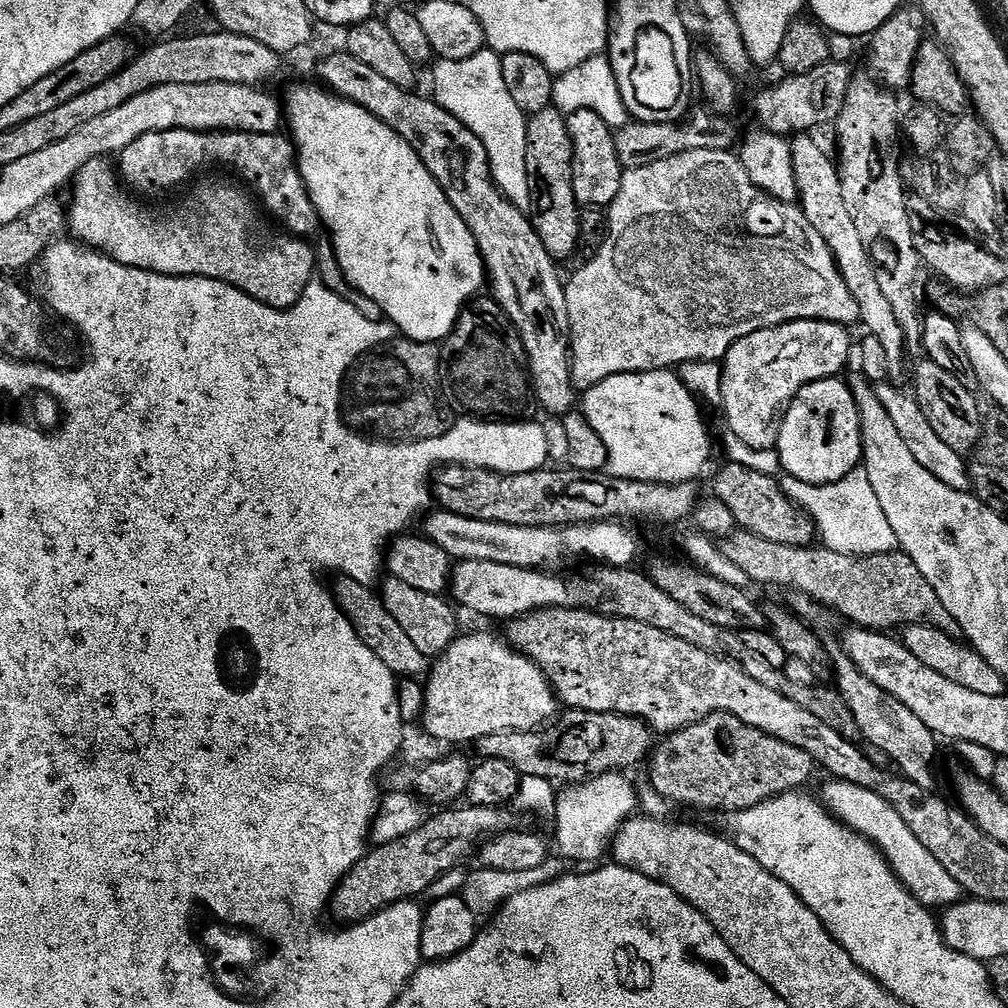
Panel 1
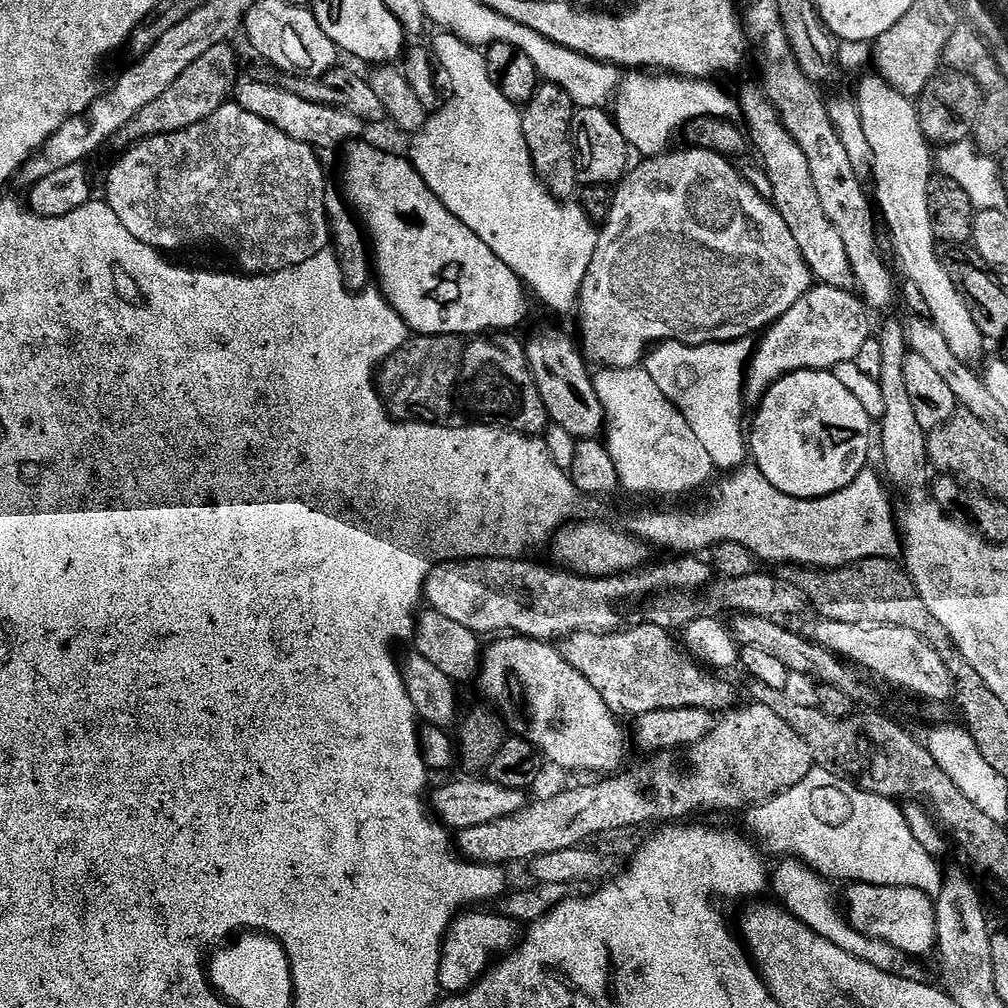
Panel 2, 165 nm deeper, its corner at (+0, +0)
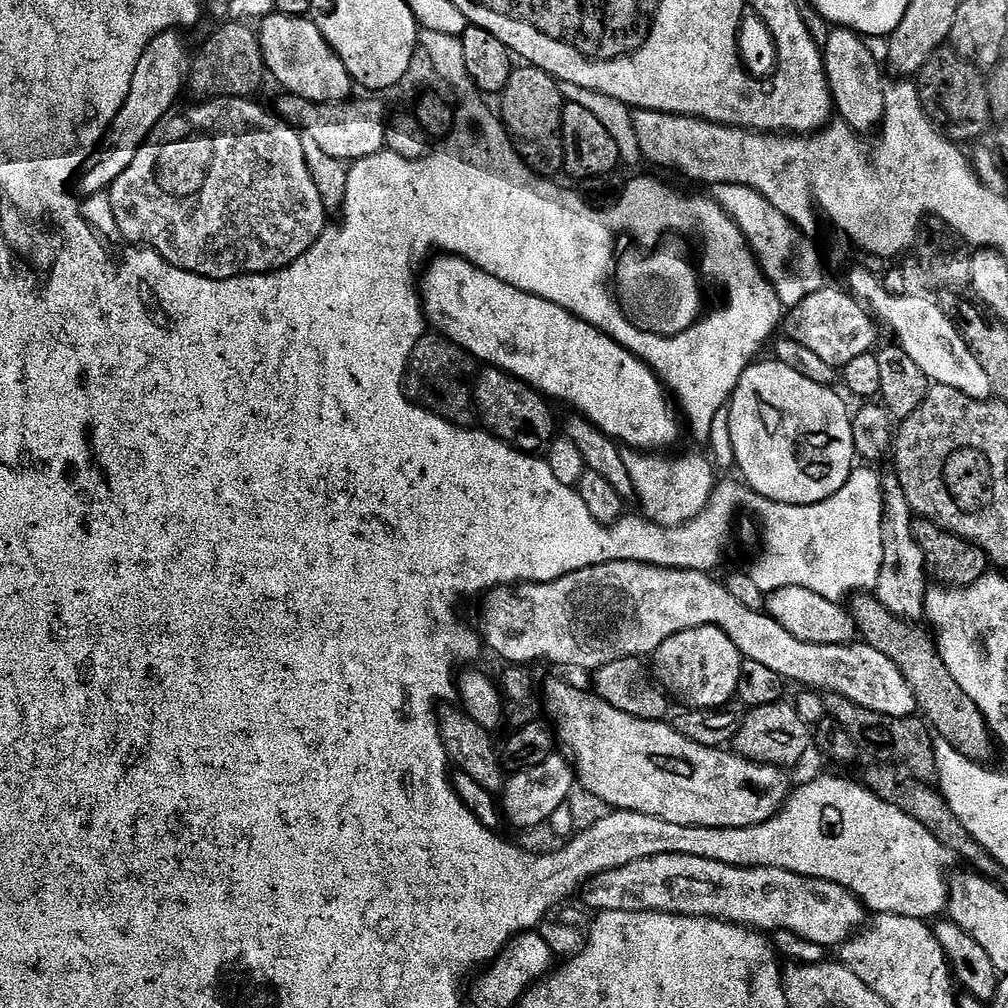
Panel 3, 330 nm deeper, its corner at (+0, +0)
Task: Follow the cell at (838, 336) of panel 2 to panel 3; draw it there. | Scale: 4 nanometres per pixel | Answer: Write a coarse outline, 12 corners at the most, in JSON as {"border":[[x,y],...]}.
{"border":[[832,286],[786,316],[787,337],[837,370],[875,346],[877,321]]}

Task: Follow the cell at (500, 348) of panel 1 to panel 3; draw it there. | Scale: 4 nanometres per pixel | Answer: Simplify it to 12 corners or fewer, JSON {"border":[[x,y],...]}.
{"border":[[500,368],[476,377],[479,419],[529,454],[557,439],[549,401]]}

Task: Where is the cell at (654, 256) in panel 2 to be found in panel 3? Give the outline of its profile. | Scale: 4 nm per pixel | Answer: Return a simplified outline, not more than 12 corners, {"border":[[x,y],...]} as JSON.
{"border":[[678,249],[621,255],[614,291],[640,328],[676,336],[705,311]]}

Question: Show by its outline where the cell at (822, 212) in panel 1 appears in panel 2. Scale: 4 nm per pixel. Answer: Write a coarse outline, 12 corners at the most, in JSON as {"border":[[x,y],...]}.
{"border":[[763,87],[738,95],[771,203],[813,277],[853,287],[806,154]]}

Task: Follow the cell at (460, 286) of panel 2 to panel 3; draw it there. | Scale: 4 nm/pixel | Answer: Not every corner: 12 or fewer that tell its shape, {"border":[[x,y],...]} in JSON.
{"border":[[460,256],[427,323],[632,450],[682,416],[659,376],[572,312]]}

